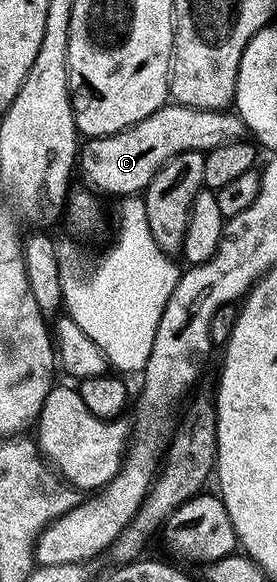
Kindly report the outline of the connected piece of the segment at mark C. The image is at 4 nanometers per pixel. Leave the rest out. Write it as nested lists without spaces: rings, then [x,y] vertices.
[[[168,102],[153,114],[149,114],[149,118],[145,118],[125,130],[115,132],[112,136],[97,136],[88,139],[78,153],[77,168],[78,171],[83,171],[83,180],[87,183],[84,185],[88,189],[94,190],[104,197],[107,195],[119,196],[118,198],[131,198],[147,189],[152,178],[174,156],[180,156],[182,152],[201,152],[206,154],[222,144],[231,144],[234,140],[244,139],[248,132],[248,128],[235,110],[187,108],[183,104]]]

